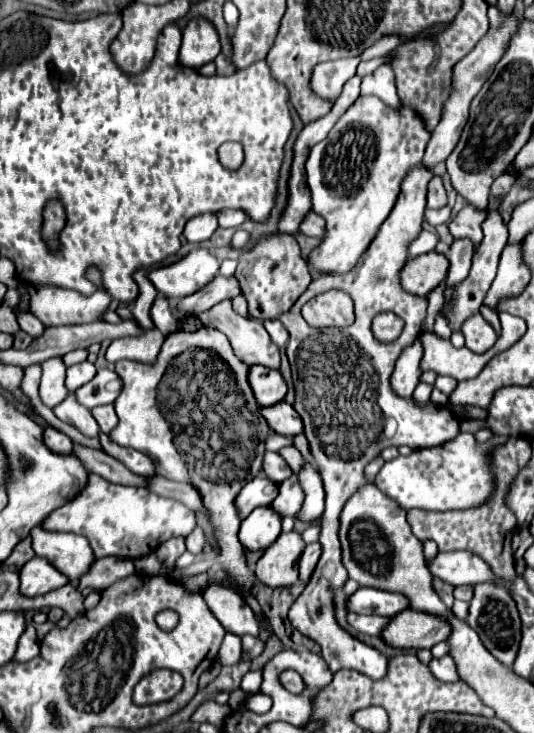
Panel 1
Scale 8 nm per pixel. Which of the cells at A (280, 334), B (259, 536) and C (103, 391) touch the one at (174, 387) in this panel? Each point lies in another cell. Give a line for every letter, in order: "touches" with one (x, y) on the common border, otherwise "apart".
A: apart
B: touches (239, 539)
C: touches (121, 385)

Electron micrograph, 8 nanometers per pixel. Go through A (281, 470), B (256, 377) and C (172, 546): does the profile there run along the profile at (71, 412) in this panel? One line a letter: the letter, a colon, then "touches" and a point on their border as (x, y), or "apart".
A: apart
B: apart
C: apart

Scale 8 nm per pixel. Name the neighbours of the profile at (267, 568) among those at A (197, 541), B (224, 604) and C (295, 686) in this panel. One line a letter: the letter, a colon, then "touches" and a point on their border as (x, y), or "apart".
A: apart
B: apart
C: apart

